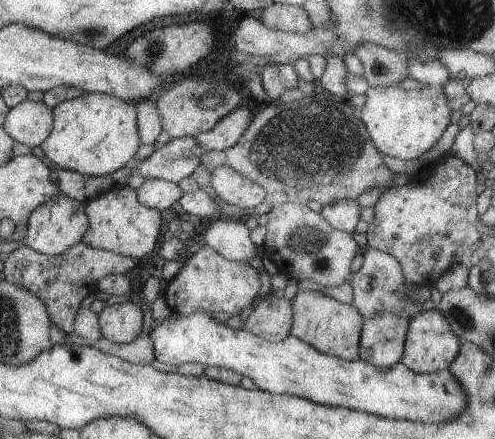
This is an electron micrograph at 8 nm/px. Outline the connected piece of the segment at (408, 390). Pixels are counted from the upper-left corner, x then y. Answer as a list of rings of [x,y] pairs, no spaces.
[[[198,310],[186,315],[168,316],[158,320],[158,323],[153,322],[147,336],[153,345],[155,359],[164,365],[179,366],[183,363],[199,363],[205,366],[231,369],[251,379],[258,389],[271,394],[304,397],[308,401],[325,406],[348,407],[351,410],[366,411],[366,413],[374,413],[380,417],[398,420],[442,423],[442,421],[450,421],[450,417],[454,417],[454,413],[460,413],[466,405],[465,393],[447,369],[419,374],[408,369],[401,361],[387,368],[379,368],[360,358],[343,360],[336,356],[326,355],[294,336],[288,335],[282,341],[271,342],[251,334],[244,328],[231,329],[228,325],[215,321],[209,313]]]

